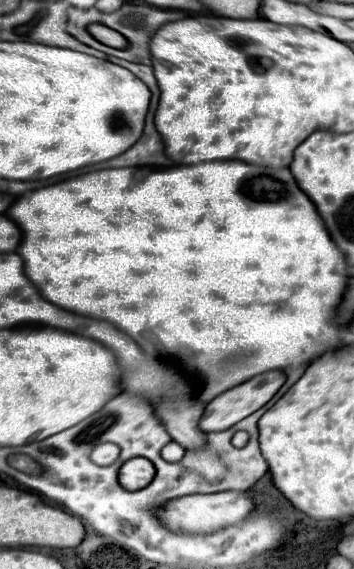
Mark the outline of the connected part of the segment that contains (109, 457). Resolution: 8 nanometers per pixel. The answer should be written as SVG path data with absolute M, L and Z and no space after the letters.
M98 444L90 454L92 462L96 462L98 466L110 466L118 460L118 456L120 456L120 448L116 444Z

